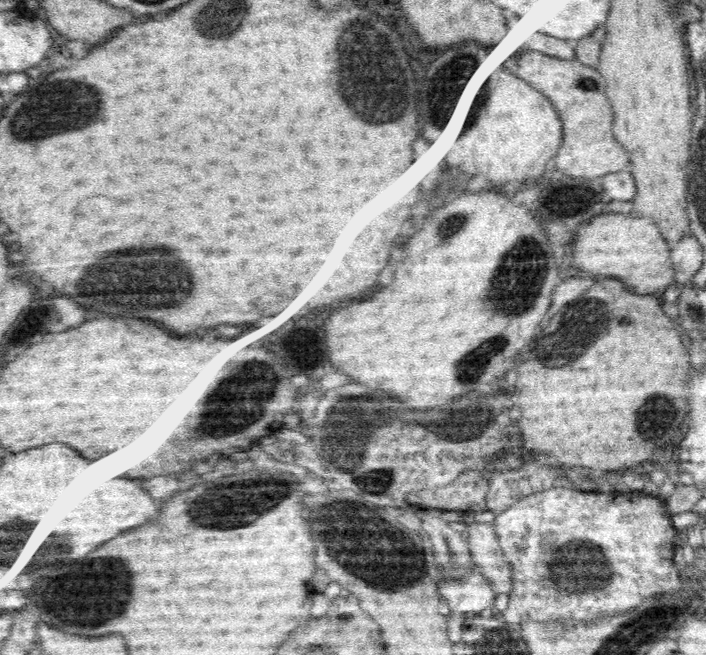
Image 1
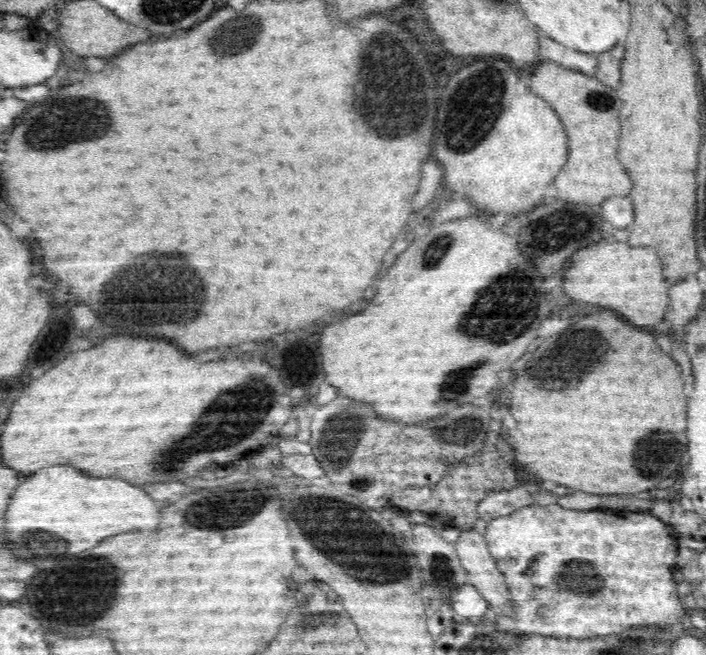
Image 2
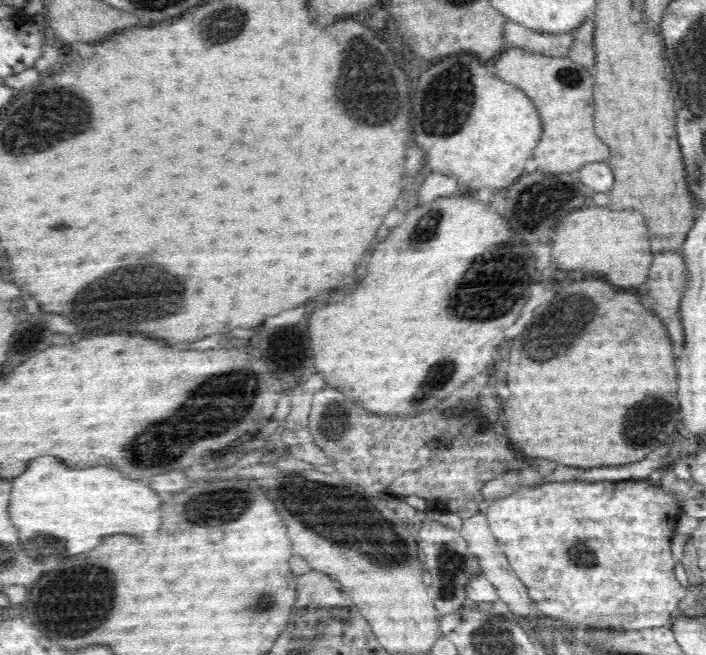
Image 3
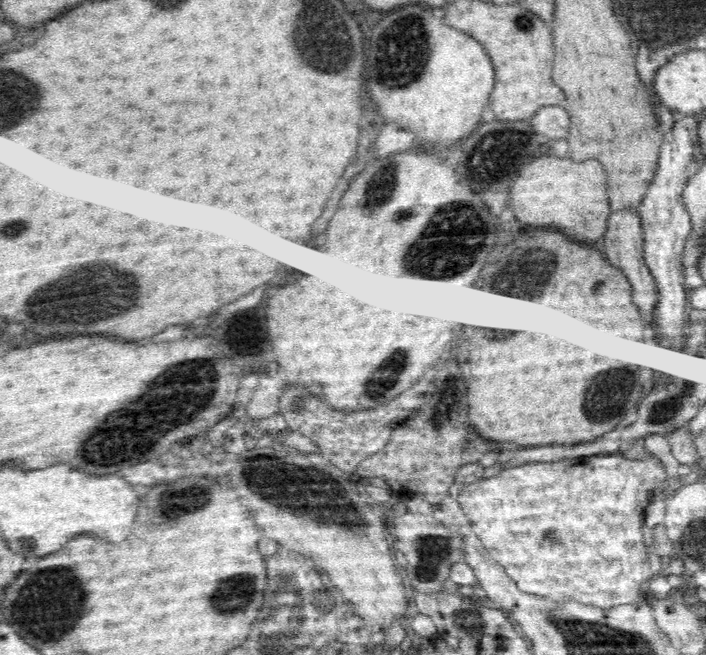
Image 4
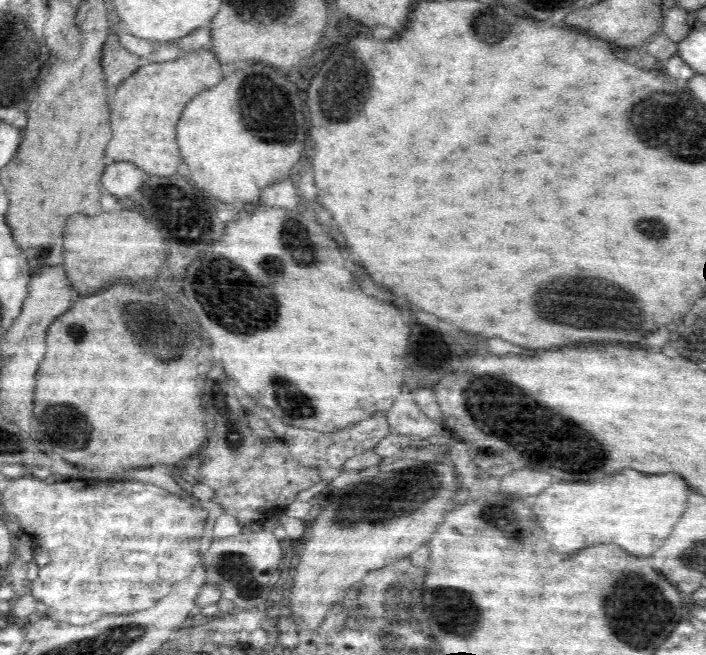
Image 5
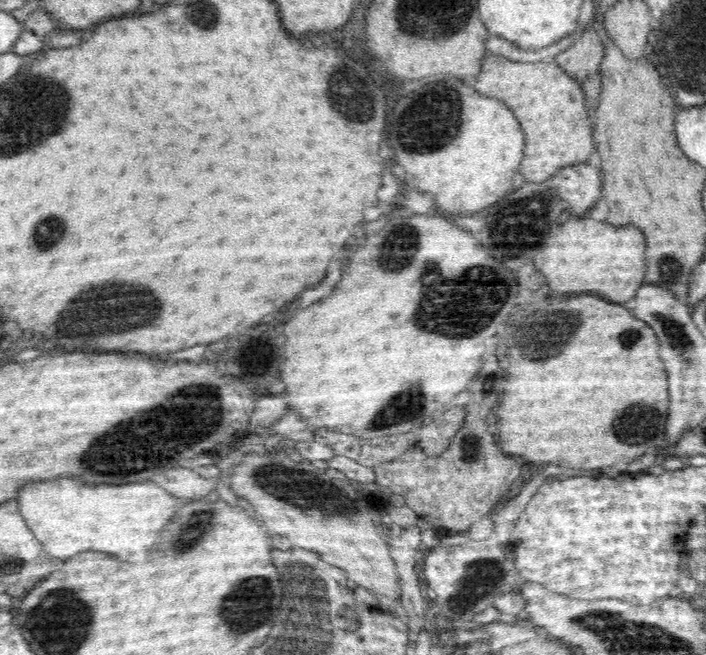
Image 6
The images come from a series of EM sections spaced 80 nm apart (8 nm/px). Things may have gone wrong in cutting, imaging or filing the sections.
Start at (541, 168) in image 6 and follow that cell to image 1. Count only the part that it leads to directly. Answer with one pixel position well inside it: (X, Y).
(590, 151)

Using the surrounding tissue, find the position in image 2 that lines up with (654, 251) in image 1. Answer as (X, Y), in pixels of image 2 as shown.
(655, 281)

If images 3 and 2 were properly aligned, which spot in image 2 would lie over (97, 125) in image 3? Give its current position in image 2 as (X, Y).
(111, 131)

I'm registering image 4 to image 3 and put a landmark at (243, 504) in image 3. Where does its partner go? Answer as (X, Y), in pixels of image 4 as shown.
(215, 491)

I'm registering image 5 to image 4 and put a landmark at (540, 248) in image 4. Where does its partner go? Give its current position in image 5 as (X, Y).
(131, 297)

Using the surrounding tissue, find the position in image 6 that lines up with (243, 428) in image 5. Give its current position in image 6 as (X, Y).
(460, 428)

